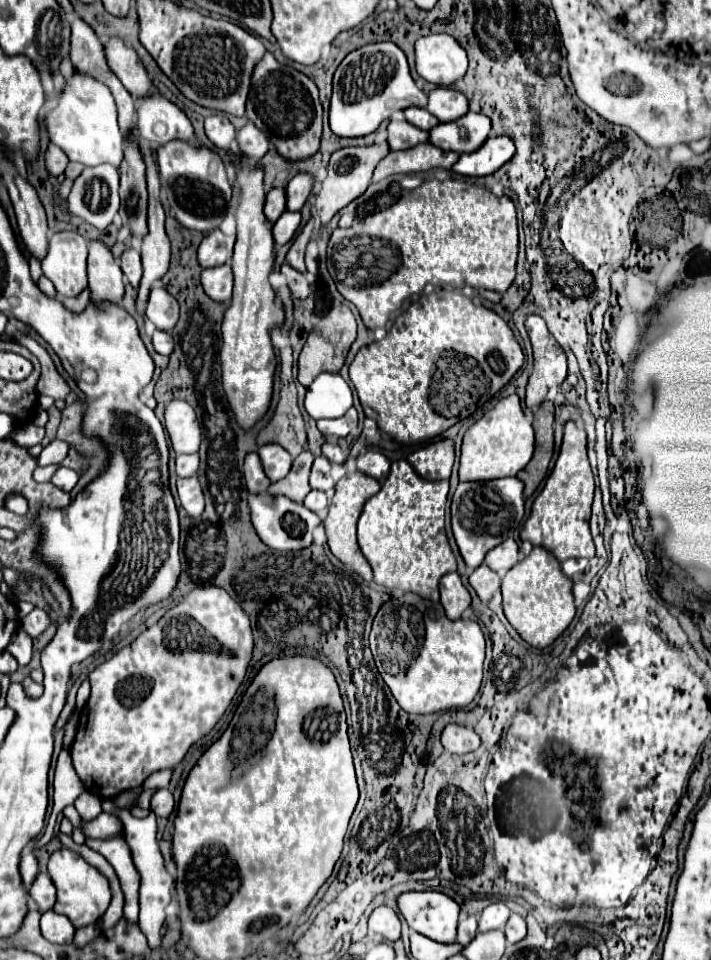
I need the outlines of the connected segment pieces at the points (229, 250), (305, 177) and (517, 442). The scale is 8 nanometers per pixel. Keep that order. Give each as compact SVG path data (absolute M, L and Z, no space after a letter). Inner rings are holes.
M219 229L209 233L197 251L201 267L207 269L207 267L217 267L217 265L227 263L233 255L233 243L235 243L235 237L233 235L227 237Z
M299 173L287 185L287 211L299 211L311 197L315 177L311 173Z
M503 397L491 411L487 411L475 425L467 429L461 445L459 481L491 481L499 477L513 477L531 461L533 447L533 427L521 409L519 397Z

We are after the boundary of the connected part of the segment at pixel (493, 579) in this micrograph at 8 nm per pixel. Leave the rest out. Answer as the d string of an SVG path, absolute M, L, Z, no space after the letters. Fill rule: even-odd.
M485 563L483 567L477 567L471 575L469 575L469 585L475 589L475 593L479 595L479 599L483 603L487 603L493 593L499 589L499 575L495 571L491 571Z

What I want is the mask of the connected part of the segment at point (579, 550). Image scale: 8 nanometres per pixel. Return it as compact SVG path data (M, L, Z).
M567 421L559 459L543 491L533 501L531 515L527 517L521 529L521 539L531 541L533 545L545 547L559 561L565 561L569 557L593 559L595 545L589 531L593 491L595 491L595 483L593 483L593 471L587 459L587 433L585 429L579 429L573 421Z

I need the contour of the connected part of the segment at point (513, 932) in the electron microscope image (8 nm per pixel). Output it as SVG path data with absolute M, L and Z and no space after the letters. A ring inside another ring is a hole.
M511 915L509 921L507 921L507 927L505 927L505 935L507 935L507 941L509 943L517 943L521 941L525 935L527 935L527 925L525 925L525 919L521 915Z

